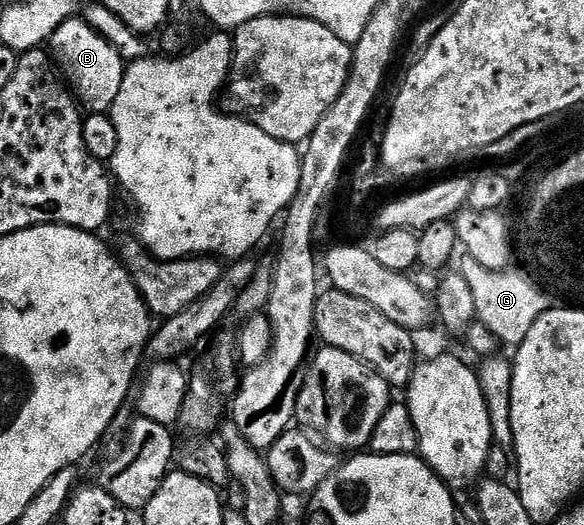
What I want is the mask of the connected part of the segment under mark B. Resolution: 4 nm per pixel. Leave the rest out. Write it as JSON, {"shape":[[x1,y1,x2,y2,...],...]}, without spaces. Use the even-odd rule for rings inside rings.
{"shape":[[73,16,63,22,48,41,53,65,70,86,75,99,87,112,105,115,109,113,120,94,126,62,119,52,97,29,84,18]]}

